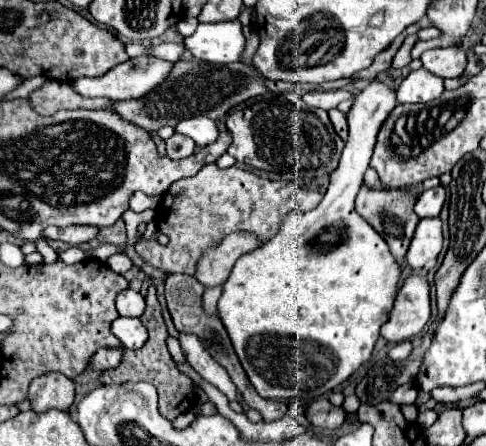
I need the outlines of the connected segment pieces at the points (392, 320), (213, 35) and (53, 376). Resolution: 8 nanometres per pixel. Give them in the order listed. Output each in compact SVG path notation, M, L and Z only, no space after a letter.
M411 275L399 289L391 317L381 327L381 335L389 343L407 341L423 331L429 317L429 283L425 277Z
M239 21L199 23L197 31L183 39L193 57L209 63L233 63L245 45Z
M47 373L31 381L29 401L35 413L49 409L67 411L75 399L75 385L61 373Z

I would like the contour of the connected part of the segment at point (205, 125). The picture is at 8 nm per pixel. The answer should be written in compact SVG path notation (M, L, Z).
M191 117L191 119L185 119L181 121L177 127L175 127L177 133L181 135L187 135L191 137L199 147L205 147L209 143L213 143L219 135L215 123L207 117Z

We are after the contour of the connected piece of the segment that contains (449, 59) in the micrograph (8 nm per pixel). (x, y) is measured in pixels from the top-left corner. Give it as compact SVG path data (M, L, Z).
M443 47L443 49L429 49L421 55L423 67L441 79L461 77L467 65L467 55L463 49L457 47Z

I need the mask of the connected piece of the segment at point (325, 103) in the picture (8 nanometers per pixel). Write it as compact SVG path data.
M335 89L335 91L309 91L303 95L303 101L305 105L309 107L319 107L319 109L333 109L337 107L341 101L345 99L351 99L353 95L347 91L347 89Z

